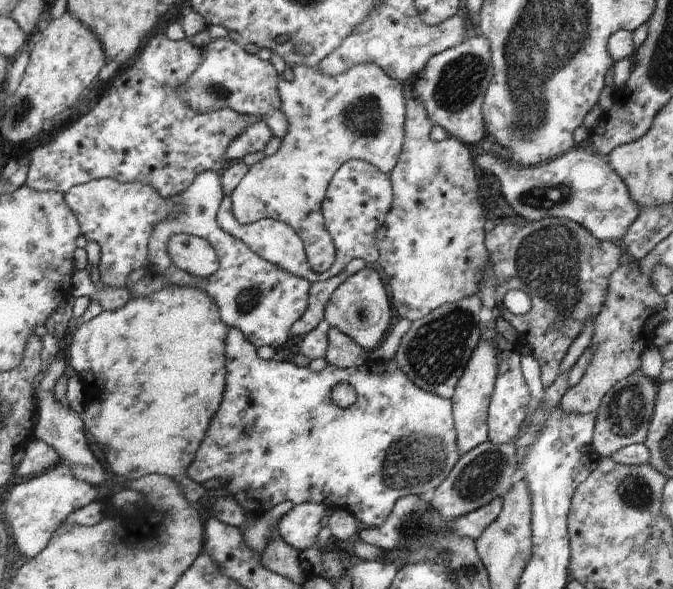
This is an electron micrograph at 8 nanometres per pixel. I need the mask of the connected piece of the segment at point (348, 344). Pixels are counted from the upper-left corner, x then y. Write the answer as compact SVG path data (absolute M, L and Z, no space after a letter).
M336 328L328 330L328 348L325 356L326 362L346 370L350 367L362 366L366 361L370 360L370 352L358 346L352 338L348 338L346 334L342 334Z

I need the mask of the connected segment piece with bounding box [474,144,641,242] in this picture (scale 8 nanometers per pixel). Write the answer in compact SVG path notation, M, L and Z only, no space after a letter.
M576 145L560 158L536 166L518 169L493 152L484 152L474 158L478 174L491 173L500 181L500 192L508 206L519 217L536 222L544 217L560 217L580 224L598 240L624 238L626 230L638 218L641 206L636 204L605 157L596 154L588 145Z

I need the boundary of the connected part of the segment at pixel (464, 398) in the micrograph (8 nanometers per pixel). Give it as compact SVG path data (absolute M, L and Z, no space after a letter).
M483 331L466 365L464 374L458 380L454 396L451 398L454 424L456 428L456 444L460 457L470 452L472 448L480 446L488 441L487 416L491 401L491 394L494 394L494 385L498 378L498 348L494 342Z

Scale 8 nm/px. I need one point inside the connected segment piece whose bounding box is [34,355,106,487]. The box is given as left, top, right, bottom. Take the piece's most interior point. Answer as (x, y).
(61, 428)

